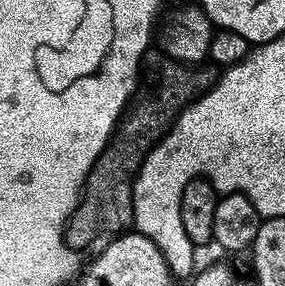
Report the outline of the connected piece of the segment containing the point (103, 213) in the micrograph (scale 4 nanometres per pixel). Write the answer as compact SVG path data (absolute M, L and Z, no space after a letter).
M152 49L145 54L136 94L129 99L124 114L117 119L108 144L96 159L91 176L84 185L82 201L76 204L64 227L64 243L68 247L84 253L103 231L124 233L133 226L134 185L145 157L167 135L168 128L176 122L181 111L206 94L221 74L221 68L211 61L183 63L171 59L160 49Z

